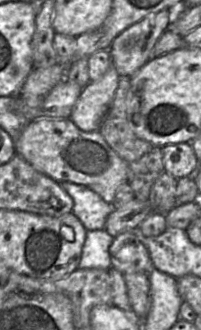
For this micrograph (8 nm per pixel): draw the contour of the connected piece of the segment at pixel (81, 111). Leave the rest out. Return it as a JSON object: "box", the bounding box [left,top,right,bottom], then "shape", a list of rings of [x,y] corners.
{"box":[69,63,119,132],"shape":[[[111,63],[100,79],[90,81],[83,88],[69,117],[80,130],[91,132],[99,129],[114,98],[119,77]]]}

